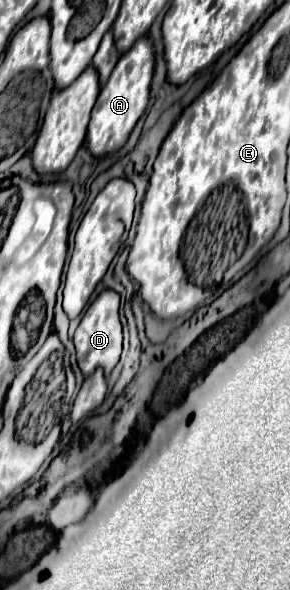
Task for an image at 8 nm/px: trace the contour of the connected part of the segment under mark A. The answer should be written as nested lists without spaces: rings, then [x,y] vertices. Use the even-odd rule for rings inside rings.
[[[141,36],[131,46],[131,50],[127,50],[119,58],[107,84],[101,88],[101,94],[91,112],[91,122],[87,130],[87,148],[93,156],[111,154],[119,150],[129,138],[133,126],[137,124],[137,120],[141,118],[141,114],[149,104],[149,84],[153,77],[153,64],[155,64],[155,52],[147,36]]]

